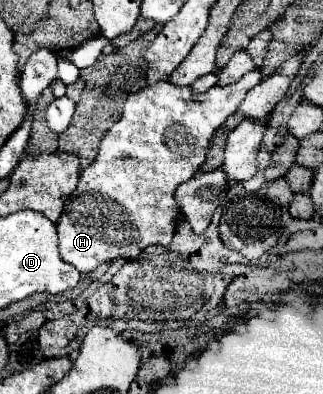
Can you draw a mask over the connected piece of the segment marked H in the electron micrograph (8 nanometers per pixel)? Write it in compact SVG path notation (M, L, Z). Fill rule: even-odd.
M254 69L238 83L226 87L214 85L202 95L194 95L190 87L174 87L170 81L146 85L142 91L130 95L124 103L120 121L114 123L100 141L98 157L86 169L82 169L78 189L66 201L64 213L56 223L62 259L74 265L80 273L90 273L102 261L112 261L118 257L136 259L148 245L170 245L180 217L180 209L174 199L176 187L188 181L200 169L200 165L206 161L214 131L238 111L244 95L260 81L262 73L260 69Z

